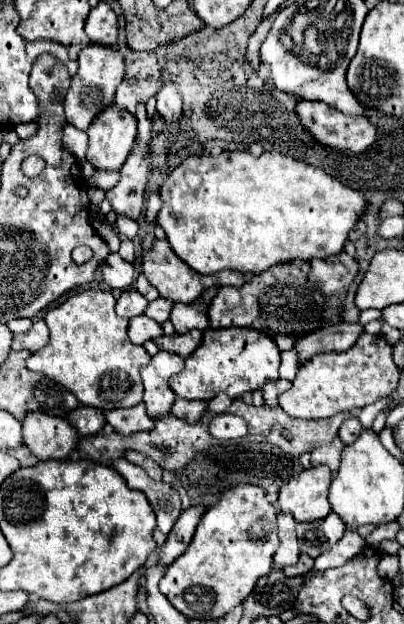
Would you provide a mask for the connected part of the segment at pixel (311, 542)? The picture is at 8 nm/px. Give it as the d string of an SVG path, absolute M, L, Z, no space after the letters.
M330 513L328 517L320 521L298 523L296 533L298 533L300 551L310 557L318 557L320 553L328 551L344 535L344 529L346 525L336 513Z

